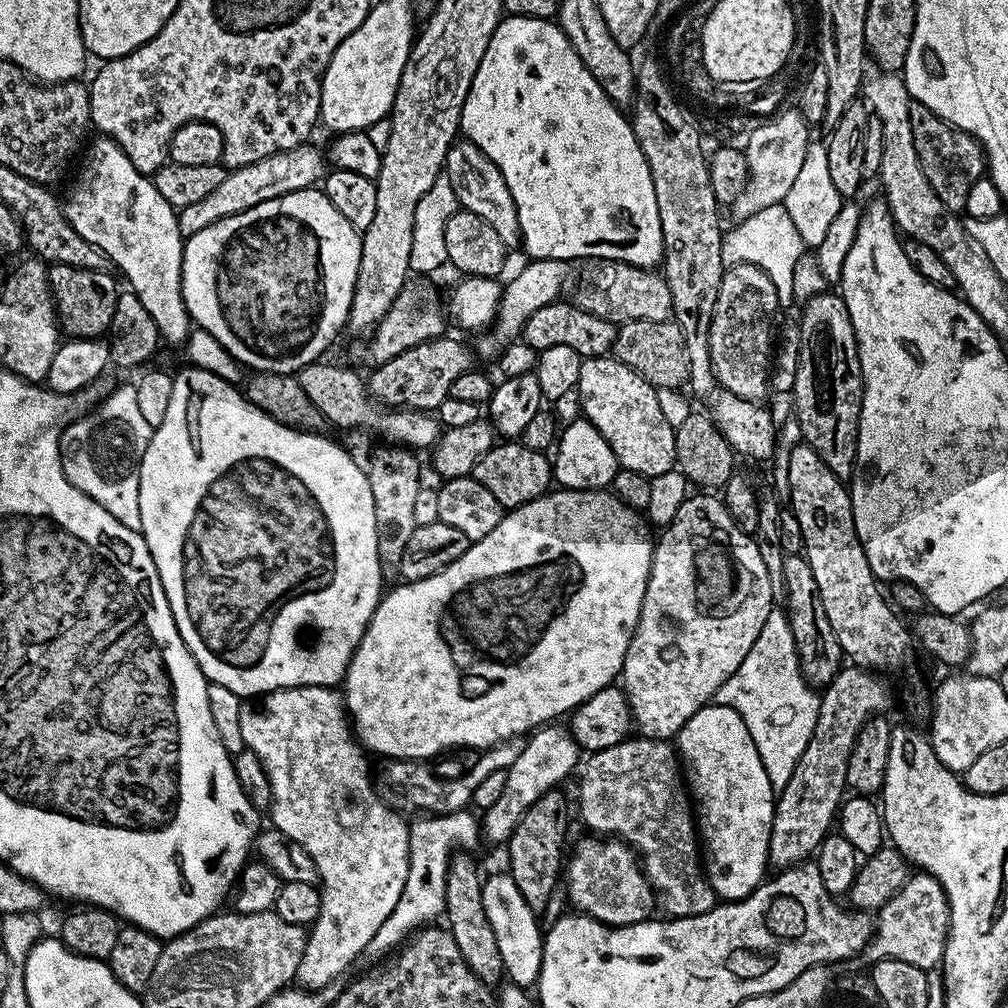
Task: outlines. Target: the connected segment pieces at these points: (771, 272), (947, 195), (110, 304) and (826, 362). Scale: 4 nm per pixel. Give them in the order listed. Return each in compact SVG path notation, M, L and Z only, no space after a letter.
M783 204L766 206L766 210L758 210L752 216L739 221L737 228L724 232L722 258L725 265L753 264L761 268L774 282L774 290L778 294L781 305L787 306L796 292L796 267L800 264L800 255L806 252L806 246L794 228L794 222Z
M914 99L910 102L910 130L914 130L914 150L918 150L920 165L930 186L934 186L938 198L942 198L951 212L963 213L974 182L982 179L986 172L984 147L968 132L947 124L942 117Z
M53 264L49 267L48 285L56 302L56 319L69 337L100 338L111 329L118 295L115 279L117 277L108 270L86 270L69 264Z
M835 291L820 292L805 302L804 313L798 316L798 323L801 330L801 348L798 350L797 374L790 397L796 403L794 413L801 424L803 443L811 446L818 458L822 458L822 462L830 466L830 474L848 482L856 471L858 430L864 397L864 373L860 371L860 355L856 349L850 310L846 310L846 302Z

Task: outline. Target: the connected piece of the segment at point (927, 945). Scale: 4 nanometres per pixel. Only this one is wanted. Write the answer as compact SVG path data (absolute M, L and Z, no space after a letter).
M927 874L909 875L902 890L898 890L898 894L894 894L894 898L890 898L890 902L886 902L879 908L878 915L874 920L874 935L868 942L866 956L869 956L869 961L872 962L901 960L902 962L910 962L910 966L918 966L925 970L935 969L944 958L949 922L948 899L940 883L933 876Z

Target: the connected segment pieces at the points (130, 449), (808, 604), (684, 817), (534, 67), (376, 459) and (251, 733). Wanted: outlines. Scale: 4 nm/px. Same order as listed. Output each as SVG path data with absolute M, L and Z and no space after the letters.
M128 382L114 389L89 416L74 421L69 428L67 425L60 433L60 461L66 478L135 532L142 526L142 510L138 510L140 463L152 429L138 411L135 383Z
M785 555L784 596L788 600L788 625L794 634L804 679L813 686L826 686L841 670L842 653L838 638L834 638L834 630L830 630L830 618L826 618L826 610L822 610L822 598L818 594L818 582L814 582L814 570L810 570L803 555Z
M629 738L622 741L618 746L610 746L601 752L593 752L587 757L586 763L583 765L584 777L580 780L580 816L584 819L584 824L589 828L592 834L615 834L619 839L623 840L629 848L635 850L642 857L642 867L645 876L648 877L649 884L657 893L660 892L664 897L659 897L658 904L665 908L669 917L678 916L697 916L698 914L706 914L711 908L716 907L718 897L716 892L710 886L707 875L704 871L702 863L702 848L698 843L698 824L694 819L694 805L690 799L690 793L686 787L685 777L682 775L682 765L678 759L678 753L669 741L666 740L646 740L643 738Z
M505 15L490 38L490 46L486 46L486 54L474 74L474 82L468 91L466 102L462 106L460 132L498 166L506 186L510 186L510 194L518 210L520 238L522 248L529 252L532 260L584 260L593 256L596 262L619 262L632 264L635 268L655 269L664 259L664 243L662 242L662 222L658 218L658 202L654 198L654 182L650 174L650 166L640 149L638 138L634 134L629 117L624 116L621 109L604 93L602 86L586 70L582 58L570 46L564 37L559 23L538 16Z
M385 446L380 448L372 456L372 461L366 464L368 481L370 482L370 494L374 494L374 522L378 530L378 558L381 569L385 573L395 573L402 562L402 550L406 550L406 542L410 542L410 534L414 534L416 523L414 522L414 501L418 490L422 487L420 480L420 464L416 461L417 453L405 446Z
M318 684L309 688L280 688L245 703L240 714L245 749L253 751L261 760L272 787L271 827L285 841L304 848L317 867L320 913L310 926L295 983L301 989L320 989L359 961L366 944L397 905L406 886L411 856L410 824L397 809L388 807L376 795L370 772L368 776L369 757L354 739L344 697L339 691Z

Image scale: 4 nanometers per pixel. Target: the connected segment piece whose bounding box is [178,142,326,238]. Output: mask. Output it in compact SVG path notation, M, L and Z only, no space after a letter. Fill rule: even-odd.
M305 142L297 148L291 148L278 154L270 154L266 158L258 158L258 162L250 162L241 168L233 168L218 190L206 194L199 202L179 209L180 235L187 238L198 234L198 230L206 230L206 226L214 226L222 218L230 218L234 214L242 214L262 202L270 202L274 198L282 198L286 194L294 194L298 190L306 190L319 185L326 175L326 156L323 151L311 148Z

